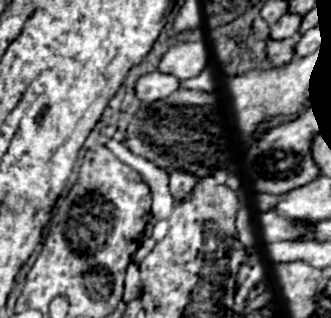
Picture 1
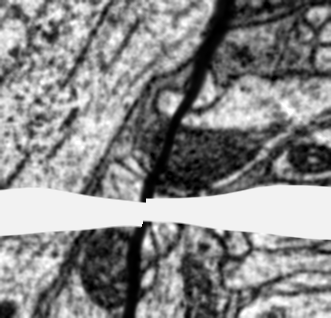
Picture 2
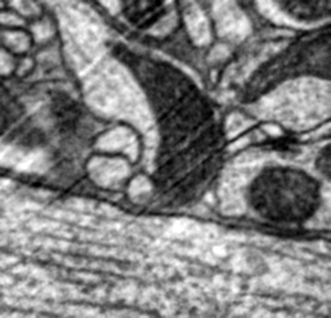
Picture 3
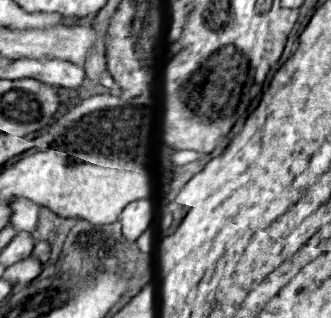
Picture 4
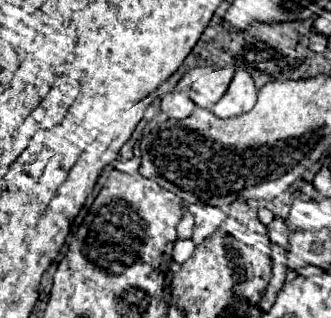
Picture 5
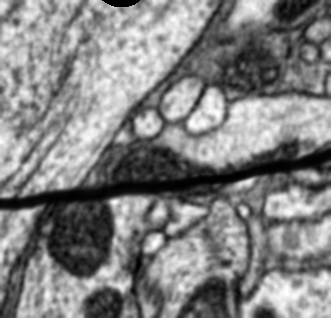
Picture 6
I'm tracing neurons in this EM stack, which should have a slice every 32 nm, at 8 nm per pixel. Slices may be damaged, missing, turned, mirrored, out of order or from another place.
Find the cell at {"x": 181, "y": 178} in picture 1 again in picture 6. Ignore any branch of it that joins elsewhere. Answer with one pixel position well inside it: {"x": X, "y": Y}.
{"x": 188, "y": 214}

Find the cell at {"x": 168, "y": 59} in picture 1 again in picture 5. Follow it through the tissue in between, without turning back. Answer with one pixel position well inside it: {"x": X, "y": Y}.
{"x": 208, "y": 87}

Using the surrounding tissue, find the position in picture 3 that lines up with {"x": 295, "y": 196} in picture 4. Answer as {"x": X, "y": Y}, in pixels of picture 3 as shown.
{"x": 221, "y": 313}

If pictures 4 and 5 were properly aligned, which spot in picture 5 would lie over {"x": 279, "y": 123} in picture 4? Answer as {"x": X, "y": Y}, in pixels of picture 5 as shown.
{"x": 52, "y": 201}

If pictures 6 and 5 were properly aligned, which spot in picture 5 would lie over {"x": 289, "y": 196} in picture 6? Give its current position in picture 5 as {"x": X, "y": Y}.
{"x": 320, "y": 209}

